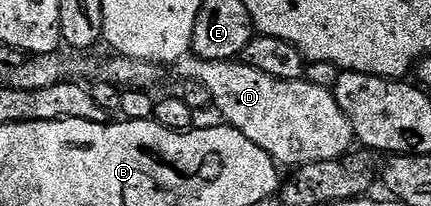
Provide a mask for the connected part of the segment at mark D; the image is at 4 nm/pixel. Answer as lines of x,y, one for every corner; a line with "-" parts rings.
187,56
177,63
179,79
199,82
212,92
213,109
223,114
225,121
252,140
279,167
297,168
313,162
336,160
351,153
356,139
348,116
340,112
330,90
305,80
276,80
268,72
260,72
238,60
205,62
203,58

